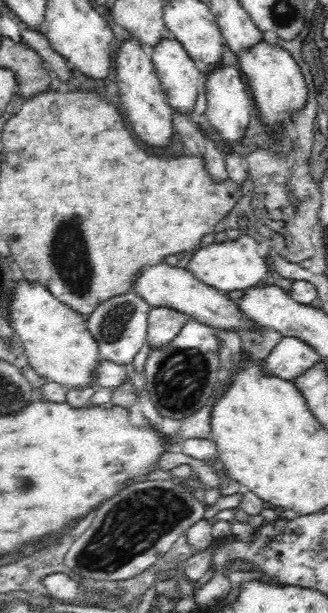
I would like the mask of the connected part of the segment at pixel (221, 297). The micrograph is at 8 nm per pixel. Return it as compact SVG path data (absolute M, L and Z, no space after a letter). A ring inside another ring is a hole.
M164 261L142 266L134 274L134 280L130 282L129 290L143 299L151 307L169 306L189 313L192 318L200 319L201 322L209 323L213 328L249 326L250 323L238 313L237 305L230 300L226 293L213 286L206 285L199 280L192 270L187 267L179 268L171 266Z

